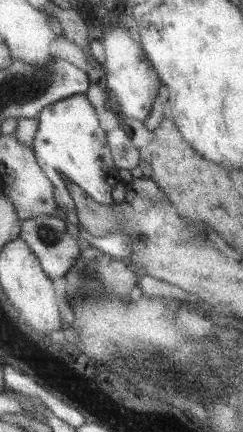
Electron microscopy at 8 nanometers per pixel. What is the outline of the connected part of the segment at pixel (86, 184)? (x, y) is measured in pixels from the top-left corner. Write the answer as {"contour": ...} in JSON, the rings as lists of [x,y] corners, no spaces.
{"contour":[[[86,94],[71,95],[41,109],[38,113],[38,126],[31,148],[36,164],[41,167],[45,177],[53,186],[54,201],[70,229],[79,239],[87,240],[92,248],[97,248],[112,258],[126,261],[132,252],[127,236],[121,231],[113,231],[102,237],[89,234],[83,226],[79,225],[75,214],[75,202],[68,191],[68,186],[72,183],[85,194],[87,202],[111,207],[114,204],[111,199],[111,190],[119,184],[118,168],[106,144],[106,132],[100,128],[97,109],[91,106]]]}

